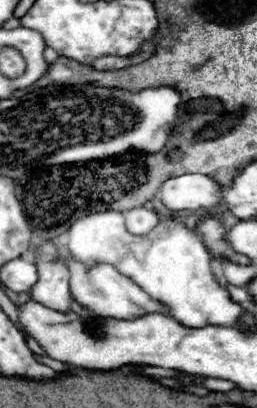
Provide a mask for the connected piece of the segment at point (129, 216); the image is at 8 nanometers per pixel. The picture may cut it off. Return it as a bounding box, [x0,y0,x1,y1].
[126,207,158,235]

